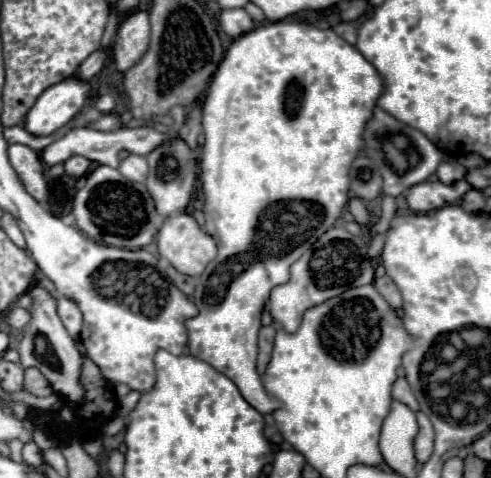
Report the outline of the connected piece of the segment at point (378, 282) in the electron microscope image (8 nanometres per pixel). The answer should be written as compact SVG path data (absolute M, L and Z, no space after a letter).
M381 276L381 278L375 278L373 280L375 288L379 290L379 294L383 294L383 298L389 302L391 308L399 310L401 308L401 294L397 290L397 286L393 284L393 280L389 276Z

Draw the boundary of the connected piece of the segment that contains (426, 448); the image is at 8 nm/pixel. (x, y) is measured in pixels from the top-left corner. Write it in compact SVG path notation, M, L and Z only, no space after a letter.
M417 412L417 424L419 424L419 432L415 436L415 442L413 442L413 448L415 448L415 458L417 462L427 462L427 458L431 456L433 452L433 424L431 420L423 414L423 412Z

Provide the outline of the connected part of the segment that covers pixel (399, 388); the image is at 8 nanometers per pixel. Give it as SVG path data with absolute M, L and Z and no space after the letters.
M397 378L397 380L395 380L391 394L393 394L395 400L403 402L403 404L409 406L411 410L415 410L415 412L419 410L419 404L417 404L417 400L415 400L415 396L413 396L413 392L411 392L411 388L409 388L409 384L407 384L405 378Z

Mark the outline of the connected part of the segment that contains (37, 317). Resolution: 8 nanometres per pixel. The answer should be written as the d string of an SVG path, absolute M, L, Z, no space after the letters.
M37 280L33 282L27 294L31 296L31 306L27 308L31 314L31 322L25 326L23 336L19 340L19 348L17 348L19 364L21 368L29 368L29 366L39 368L43 376L49 380L53 392L63 394L67 398L67 404L75 406L83 398L83 386L79 384L81 362L83 362L81 354L57 314L57 300Z

